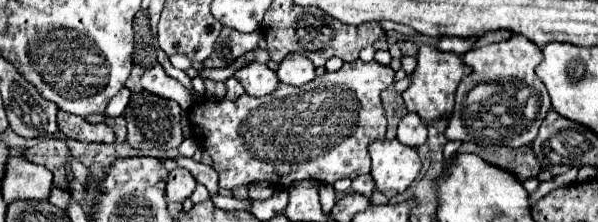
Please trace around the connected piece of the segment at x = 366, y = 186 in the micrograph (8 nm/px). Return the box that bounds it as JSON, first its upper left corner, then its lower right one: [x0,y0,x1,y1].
[351,175,375,199]

